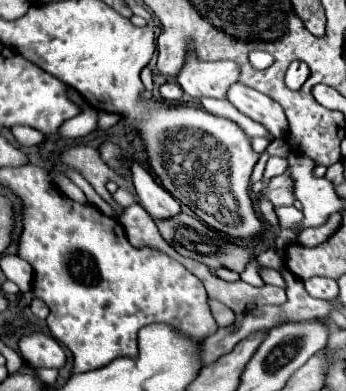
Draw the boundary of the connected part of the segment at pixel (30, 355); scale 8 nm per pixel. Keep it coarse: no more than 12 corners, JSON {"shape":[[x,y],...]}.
{"shape":[[22,334],[18,350],[34,368],[62,368],[66,354],[46,334]]}

